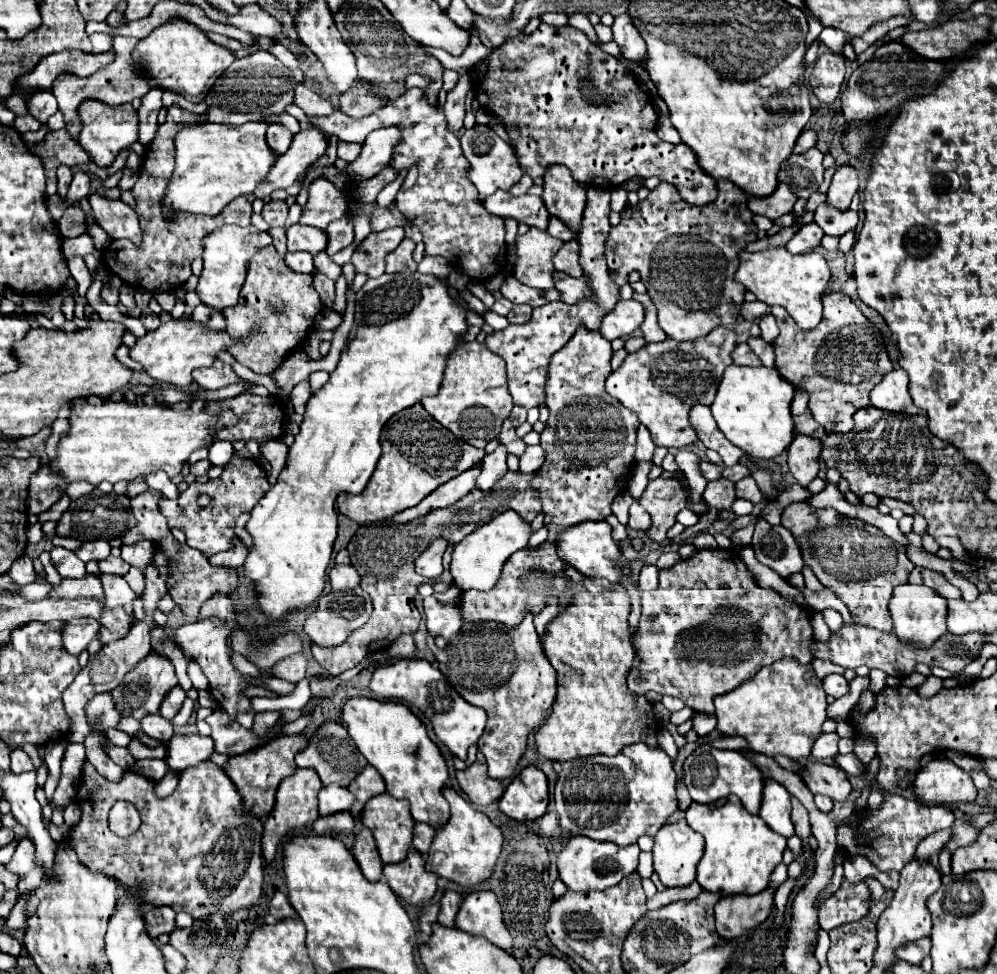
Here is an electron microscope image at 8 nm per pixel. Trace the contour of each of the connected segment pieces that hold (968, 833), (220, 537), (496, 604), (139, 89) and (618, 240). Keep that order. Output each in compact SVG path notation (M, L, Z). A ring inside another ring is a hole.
M956 821L954 827L952 827L952 831L954 831L954 837L952 837L952 841L946 845L948 851L958 849L960 845L970 845L970 843L978 837L978 829L974 829L968 821Z
M236 457L234 461L230 461L226 467L224 467L224 473L214 479L214 481L206 481L206 483L192 483L184 493L182 497L178 497L176 501L170 501L170 499L162 499L160 501L160 513L166 517L170 529L182 529L184 535L186 535L186 543L192 547L192 549L198 549L204 553L204 557L212 557L220 551L228 551L230 549L230 539L234 537L234 523L236 523L236 517L240 513L246 513L246 511L252 511L252 507L266 495L270 483L266 479L266 471L254 463L254 461L246 461L242 457ZM200 493L206 493L212 497L212 503L202 509L198 507L196 503L196 497Z
M544 543L538 549L522 549L520 553L514 553L508 559L508 565L504 565L504 573L500 575L500 581L496 583L496 589L482 593L482 591L468 591L462 593L462 613L464 621L498 621L508 627L516 627L524 619L526 613L538 615L546 603L546 599L552 595L554 589L554 577L562 575L564 561L560 561L556 553L554 543Z
M114 37L114 53L116 53L116 59L112 65L106 65L102 69L98 69L96 73L80 79L80 77L70 77L70 75L62 75L60 79L62 81L54 81L52 85L52 95L56 97L58 101L58 111L62 111L64 115L64 121L66 121L66 129L78 119L78 107L82 101L88 101L88 99L96 99L96 101L102 101L110 107L116 107L116 105L124 105L124 103L132 103L134 99L142 99L150 85L148 85L148 79L142 77L134 67L132 67L132 49L136 47L138 39L132 39L132 37Z
M730 181L718 183L718 199L712 205L686 205L676 189L660 183L648 199L622 211L622 221L612 227L606 261L610 277L622 287L628 273L638 271L648 295L656 303L658 323L670 339L692 341L708 335L718 325L734 325L744 303L744 285L734 281L738 253L756 241L756 225L748 209L748 197Z

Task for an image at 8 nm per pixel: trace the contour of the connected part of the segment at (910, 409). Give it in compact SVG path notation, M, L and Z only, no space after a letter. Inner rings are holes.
M896 369L880 381L872 393L870 393L872 407L892 413L904 413L904 415L924 415L922 409L918 409L912 403L912 397L908 393L908 373L904 369Z

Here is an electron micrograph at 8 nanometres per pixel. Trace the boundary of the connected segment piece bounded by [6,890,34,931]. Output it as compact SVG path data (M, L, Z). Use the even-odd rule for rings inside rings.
M34 890L22 895L22 897L18 899L16 907L12 907L10 917L6 919L6 927L8 927L8 931L20 931L20 929L24 929L24 925L26 925L26 899L28 898L28 895L31 895L33 892Z

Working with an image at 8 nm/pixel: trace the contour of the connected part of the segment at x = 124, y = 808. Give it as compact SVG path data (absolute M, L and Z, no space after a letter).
M118 801L113 805L108 822L110 830L120 837L127 837L135 833L142 824L136 807L126 801Z

